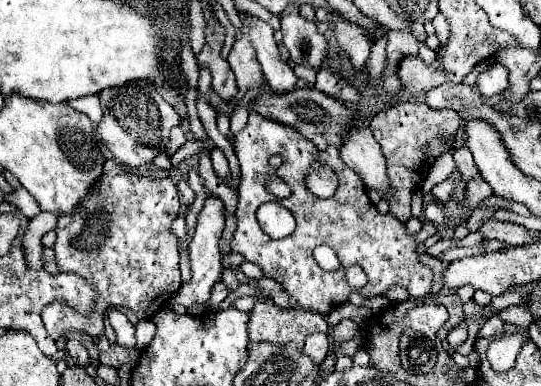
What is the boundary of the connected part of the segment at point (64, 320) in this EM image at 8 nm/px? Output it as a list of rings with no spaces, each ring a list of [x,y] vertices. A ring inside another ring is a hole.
[[[107,160],[103,166],[101,178],[89,188],[89,194],[77,204],[71,214],[61,214],[57,222],[57,242],[55,242],[55,256],[57,266],[61,272],[75,272],[81,278],[93,282],[97,288],[97,304],[93,306],[93,314],[71,314],[71,308],[63,308],[57,312],[67,314],[53,314],[53,306],[49,304],[43,310],[43,324],[53,340],[65,338],[71,330],[85,332],[91,338],[99,338],[103,334],[103,318],[105,312],[111,308],[129,308],[137,314],[139,320],[155,316],[159,310],[165,308],[165,302],[173,298],[177,288],[181,286],[181,272],[179,272],[179,252],[177,252],[177,238],[171,234],[171,222],[179,214],[179,192],[175,184],[165,180],[151,180],[137,176],[115,160]]]

